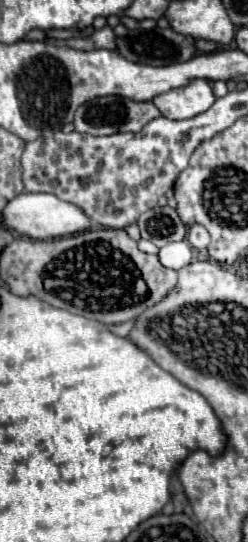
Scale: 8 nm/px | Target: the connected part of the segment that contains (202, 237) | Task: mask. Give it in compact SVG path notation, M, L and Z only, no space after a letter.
M192 224L190 230L188 230L188 242L190 242L194 248L204 250L204 248L208 246L208 242L210 242L210 234L208 234L208 230L204 230L204 226Z

